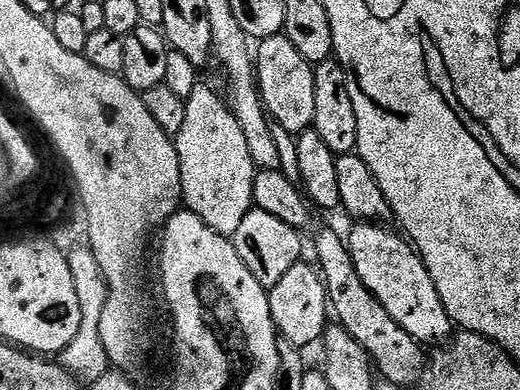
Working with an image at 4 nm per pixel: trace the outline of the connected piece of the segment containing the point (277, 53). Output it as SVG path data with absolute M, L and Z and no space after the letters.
M284 33L260 39L255 46L255 55L257 87L269 118L281 124L289 134L300 136L315 120L314 63L308 62Z

